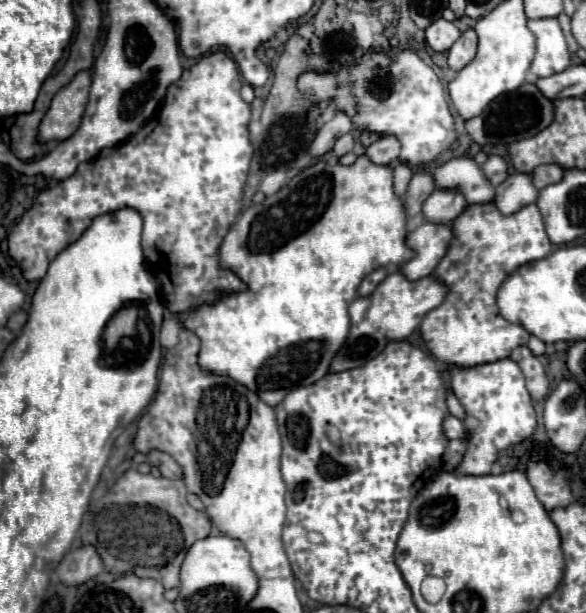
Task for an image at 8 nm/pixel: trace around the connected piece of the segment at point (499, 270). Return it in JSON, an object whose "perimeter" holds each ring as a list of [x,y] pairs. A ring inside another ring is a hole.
{"perimeter":[[[488,203],[468,205],[464,213],[452,221],[452,235],[448,253],[434,271],[448,293],[442,305],[424,315],[420,325],[422,339],[428,351],[448,365],[474,367],[506,359],[512,349],[526,345],[530,333],[500,315],[496,291],[520,265],[542,259],[552,251],[540,209],[532,203],[510,217],[488,217]]]}

